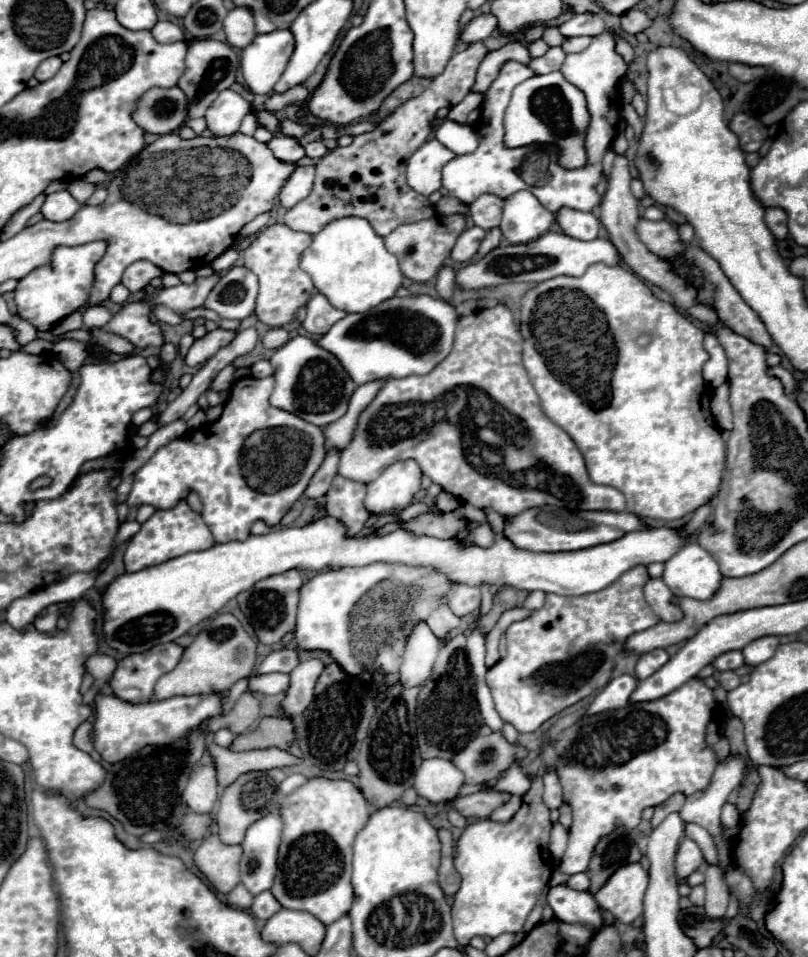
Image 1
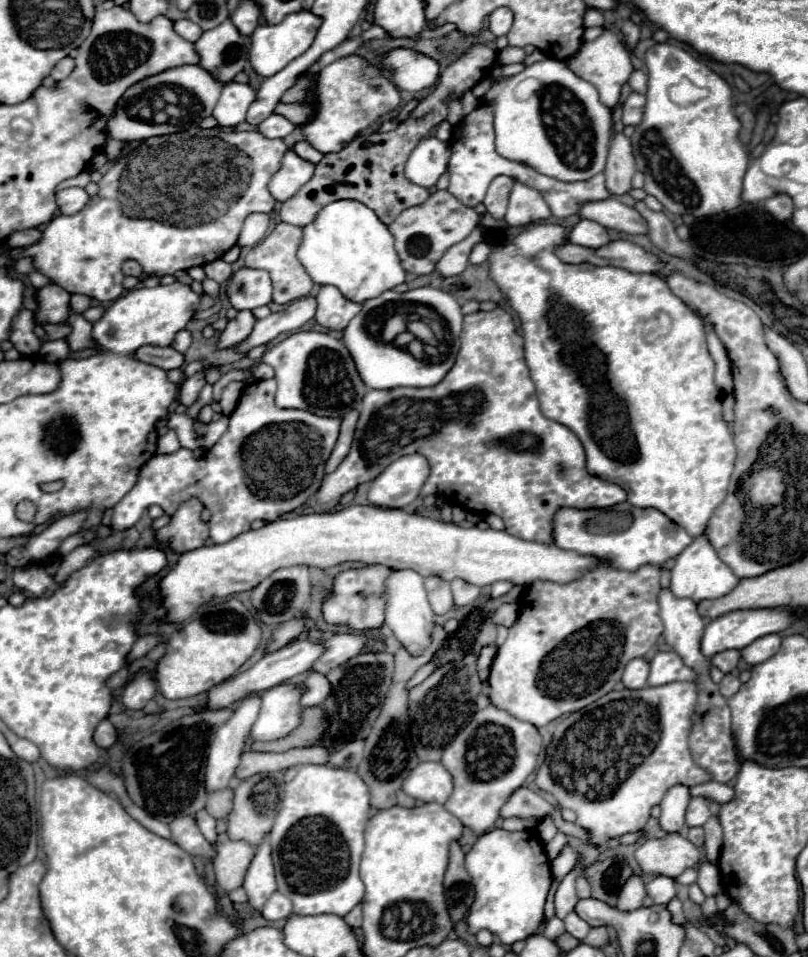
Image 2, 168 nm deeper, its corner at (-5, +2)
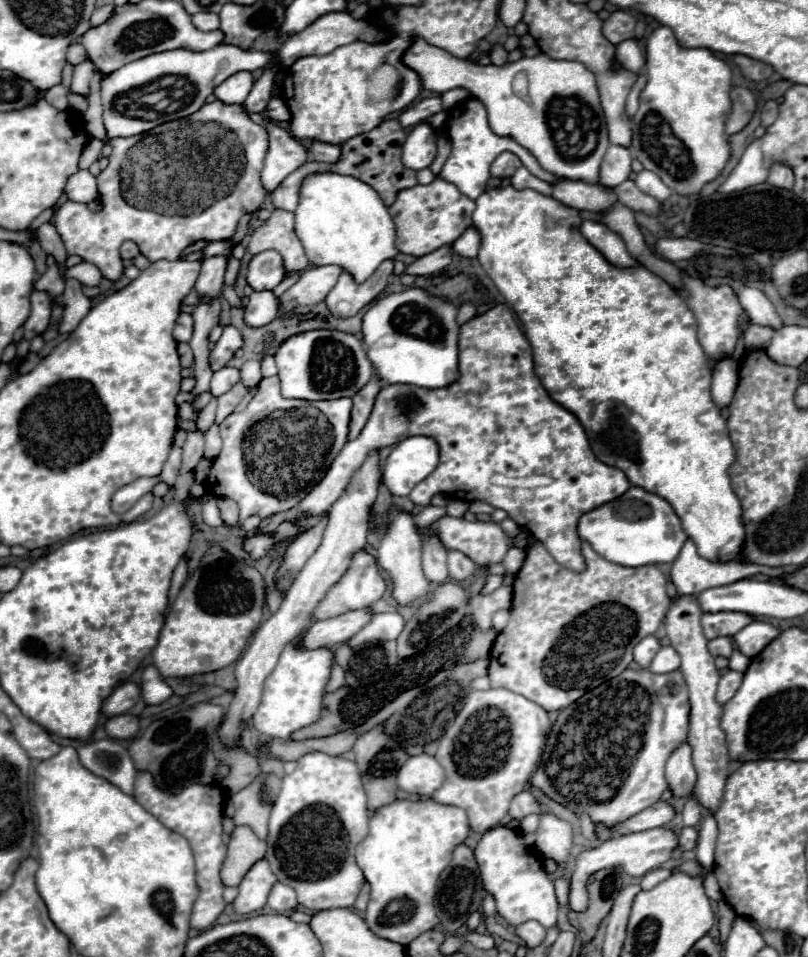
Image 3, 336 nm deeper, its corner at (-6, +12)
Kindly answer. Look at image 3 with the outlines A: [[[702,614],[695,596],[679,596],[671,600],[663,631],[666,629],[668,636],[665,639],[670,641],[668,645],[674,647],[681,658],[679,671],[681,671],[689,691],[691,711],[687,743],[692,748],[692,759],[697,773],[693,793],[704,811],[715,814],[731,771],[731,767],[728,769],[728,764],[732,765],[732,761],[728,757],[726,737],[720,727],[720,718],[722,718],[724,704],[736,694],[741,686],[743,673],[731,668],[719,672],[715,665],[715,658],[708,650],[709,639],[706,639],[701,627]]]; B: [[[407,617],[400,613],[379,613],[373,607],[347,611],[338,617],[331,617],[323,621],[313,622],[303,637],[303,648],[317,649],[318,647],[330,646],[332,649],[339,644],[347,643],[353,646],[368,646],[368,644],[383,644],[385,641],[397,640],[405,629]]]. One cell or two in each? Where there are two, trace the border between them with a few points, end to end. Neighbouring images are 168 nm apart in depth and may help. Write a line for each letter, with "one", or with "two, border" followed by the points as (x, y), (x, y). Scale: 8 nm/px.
A: two, border (721, 672), (714, 698), (722, 706)
B: two, border (376, 613), (362, 628), (347, 642)

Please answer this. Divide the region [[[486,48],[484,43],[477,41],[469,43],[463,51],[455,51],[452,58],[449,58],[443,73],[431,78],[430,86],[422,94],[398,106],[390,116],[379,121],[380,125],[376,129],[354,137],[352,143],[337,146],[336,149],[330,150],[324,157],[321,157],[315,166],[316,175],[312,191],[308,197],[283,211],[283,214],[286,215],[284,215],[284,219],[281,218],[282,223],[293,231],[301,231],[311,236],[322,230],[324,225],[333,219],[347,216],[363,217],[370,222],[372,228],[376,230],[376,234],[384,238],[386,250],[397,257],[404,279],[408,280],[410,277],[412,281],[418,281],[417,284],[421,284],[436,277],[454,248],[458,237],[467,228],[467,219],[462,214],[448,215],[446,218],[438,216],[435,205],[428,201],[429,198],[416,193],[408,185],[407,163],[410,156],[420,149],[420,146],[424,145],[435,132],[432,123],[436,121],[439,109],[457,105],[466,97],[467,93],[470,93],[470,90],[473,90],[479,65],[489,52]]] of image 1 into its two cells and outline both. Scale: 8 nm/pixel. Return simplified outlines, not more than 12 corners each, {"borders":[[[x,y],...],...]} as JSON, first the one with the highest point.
{"borders":[[[488,49],[455,51],[425,91],[316,163],[283,224],[318,233],[363,217],[384,238],[435,217],[407,183],[440,108],[475,85]],[[462,214],[384,236],[404,279],[436,277],[467,228]]]}

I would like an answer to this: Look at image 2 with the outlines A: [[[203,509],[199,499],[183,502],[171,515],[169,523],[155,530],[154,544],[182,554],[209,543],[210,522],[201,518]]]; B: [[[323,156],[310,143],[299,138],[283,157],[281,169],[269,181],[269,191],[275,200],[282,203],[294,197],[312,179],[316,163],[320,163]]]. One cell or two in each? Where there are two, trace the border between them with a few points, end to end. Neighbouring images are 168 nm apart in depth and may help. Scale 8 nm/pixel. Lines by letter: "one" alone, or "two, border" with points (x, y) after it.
A: one
B: two, border (291, 150), (303, 158), (315, 164)

